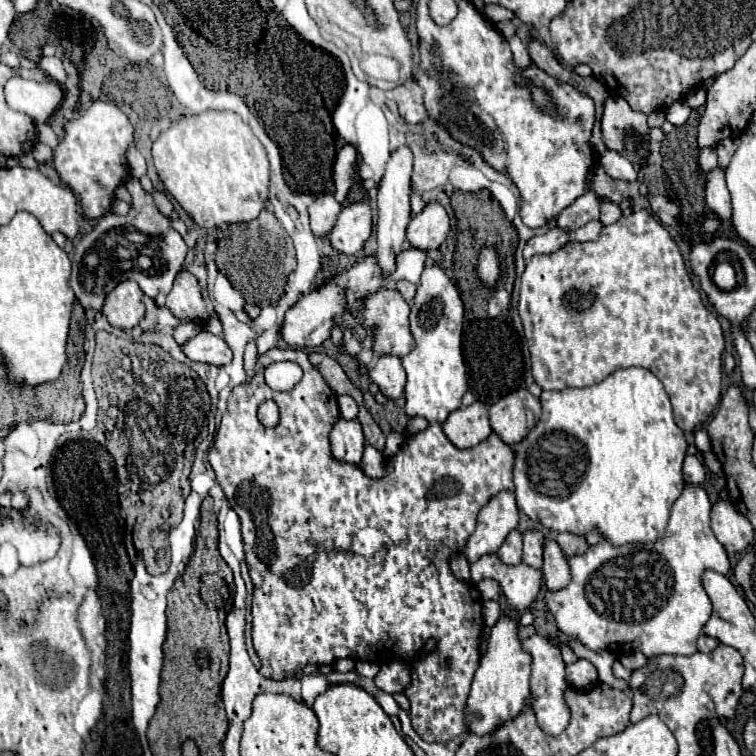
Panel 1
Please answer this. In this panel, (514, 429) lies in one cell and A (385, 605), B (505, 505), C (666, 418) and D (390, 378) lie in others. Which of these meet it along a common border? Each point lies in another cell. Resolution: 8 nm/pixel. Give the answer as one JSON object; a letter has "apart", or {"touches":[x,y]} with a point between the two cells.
{"A":{"touches":[501,440]},"B":"apart","C":{"touches":[534,425]},"D":"apart"}

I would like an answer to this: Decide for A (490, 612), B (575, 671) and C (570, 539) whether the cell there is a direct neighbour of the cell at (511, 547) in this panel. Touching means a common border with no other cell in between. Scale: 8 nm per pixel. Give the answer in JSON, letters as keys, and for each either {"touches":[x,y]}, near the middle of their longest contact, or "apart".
{"A":"apart","B":"apart","C":"apart"}

